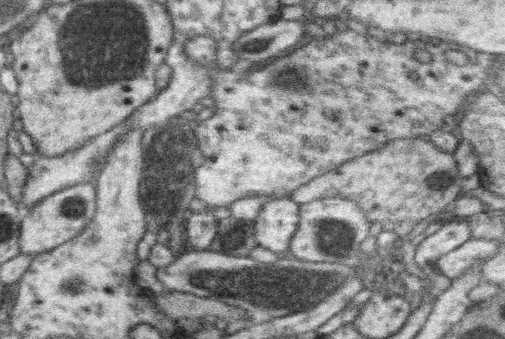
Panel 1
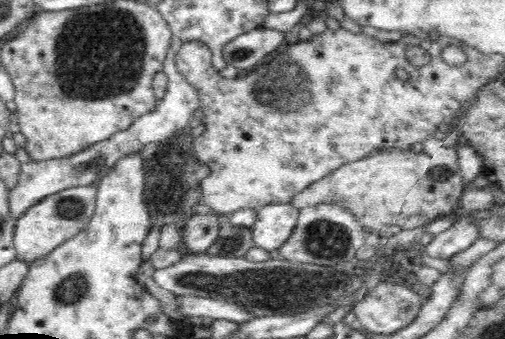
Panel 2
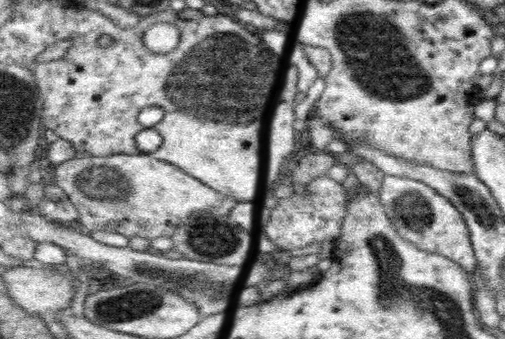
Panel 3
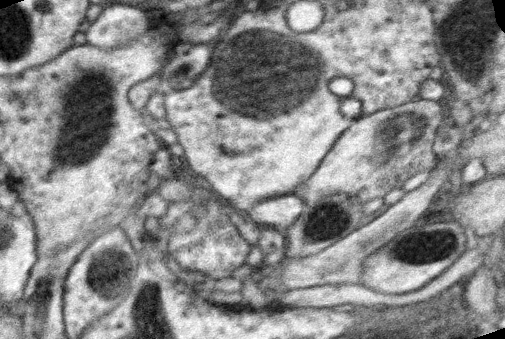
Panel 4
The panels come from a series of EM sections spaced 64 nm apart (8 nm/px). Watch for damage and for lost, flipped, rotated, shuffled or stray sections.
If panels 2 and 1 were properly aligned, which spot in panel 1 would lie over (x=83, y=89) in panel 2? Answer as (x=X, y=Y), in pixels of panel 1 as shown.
(x=88, y=81)

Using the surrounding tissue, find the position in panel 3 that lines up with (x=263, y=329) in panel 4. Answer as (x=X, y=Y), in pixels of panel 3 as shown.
(x=284, y=316)

